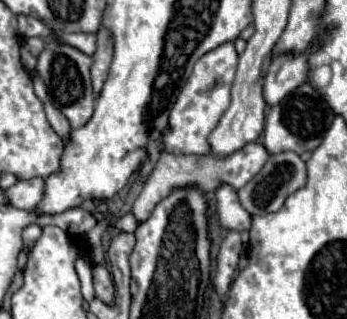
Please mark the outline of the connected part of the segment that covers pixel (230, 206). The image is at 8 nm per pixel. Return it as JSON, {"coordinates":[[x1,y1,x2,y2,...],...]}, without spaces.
{"coordinates":[[231,186,217,188,217,214,219,222,229,230,249,230,251,214,241,206,237,192]]}

